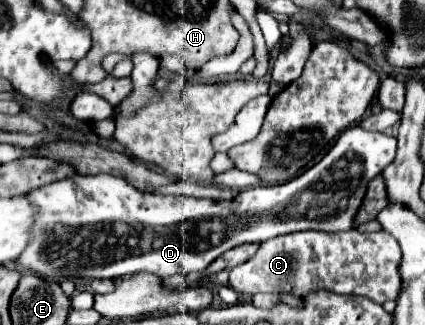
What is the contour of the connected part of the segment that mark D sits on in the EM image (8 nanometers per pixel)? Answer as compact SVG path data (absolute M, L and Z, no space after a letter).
M361 125L349 127L345 133L339 135L339 139L335 141L333 149L311 169L307 169L303 175L291 179L289 183L281 183L281 185L257 185L257 187L249 187L245 191L239 193L239 197L235 201L211 201L211 199L195 199L195 197L183 197L183 195L157 195L157 193L141 193L137 189L133 189L125 179L121 177L113 177L113 175L75 175L71 179L65 181L57 181L51 185L45 185L41 189L35 189L33 193L29 193L27 197L39 205L41 215L35 223L35 231L33 231L33 239L27 245L27 249L21 253L21 257L17 259L23 267L39 273L41 277L53 277L53 279L61 279L61 277L89 277L89 279L115 279L115 277L123 277L129 273L137 273L137 271L151 271L159 277L173 277L173 275L185 275L185 273L201 273L209 267L209 263L213 263L219 255L223 255L225 251L243 245L243 243L263 243L267 239L279 237L279 235L287 235L287 233L295 233L295 231L349 231L353 229L353 217L363 201L363 195L367 191L367 183L377 177L387 165L391 165L395 161L395 153L397 153L397 139L385 133L371 133L361 129Z

